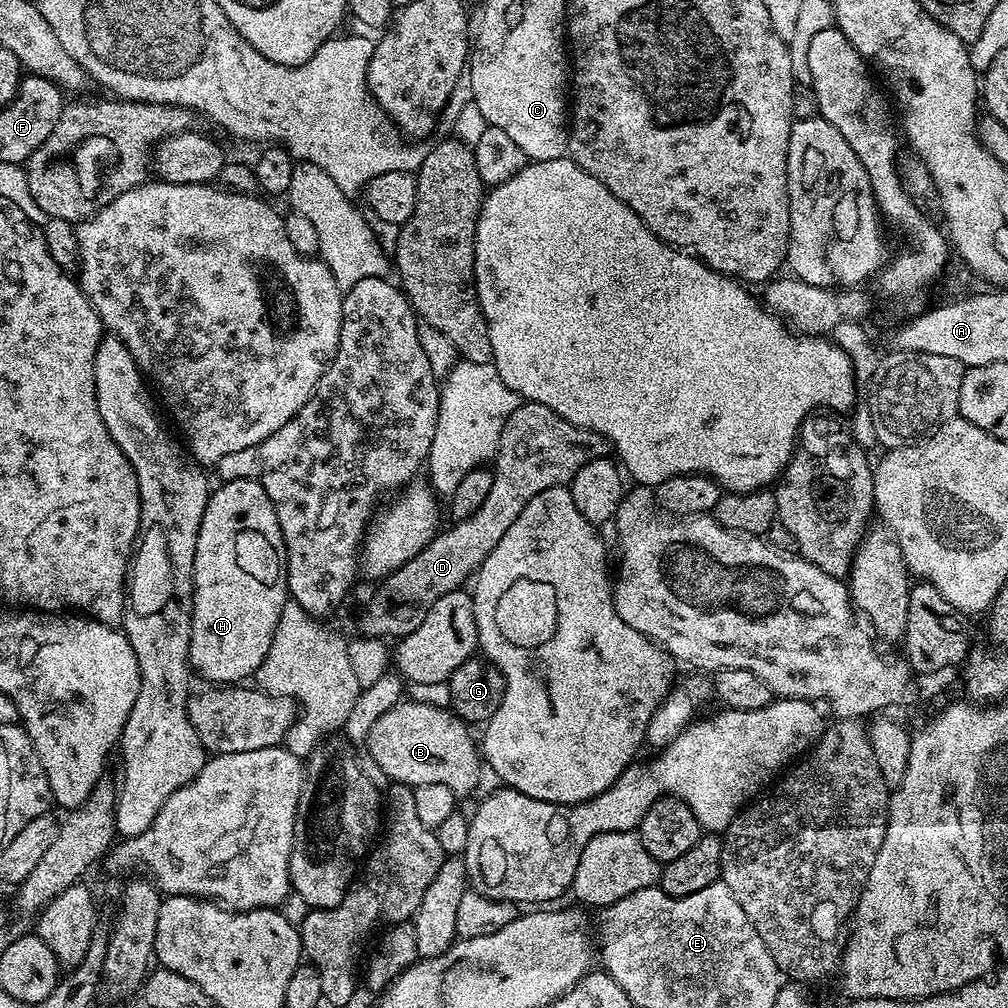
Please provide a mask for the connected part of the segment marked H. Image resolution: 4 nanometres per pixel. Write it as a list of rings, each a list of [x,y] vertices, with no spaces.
[[[259,479],[226,480],[221,488],[211,493],[202,514],[202,526],[198,530],[196,557],[192,571],[192,633],[189,658],[198,677],[205,676],[216,686],[232,686],[255,677],[258,666],[266,658],[272,645],[274,630],[282,614],[282,606],[288,603],[288,559],[284,549],[282,530],[278,526],[278,514],[260,485]]]

